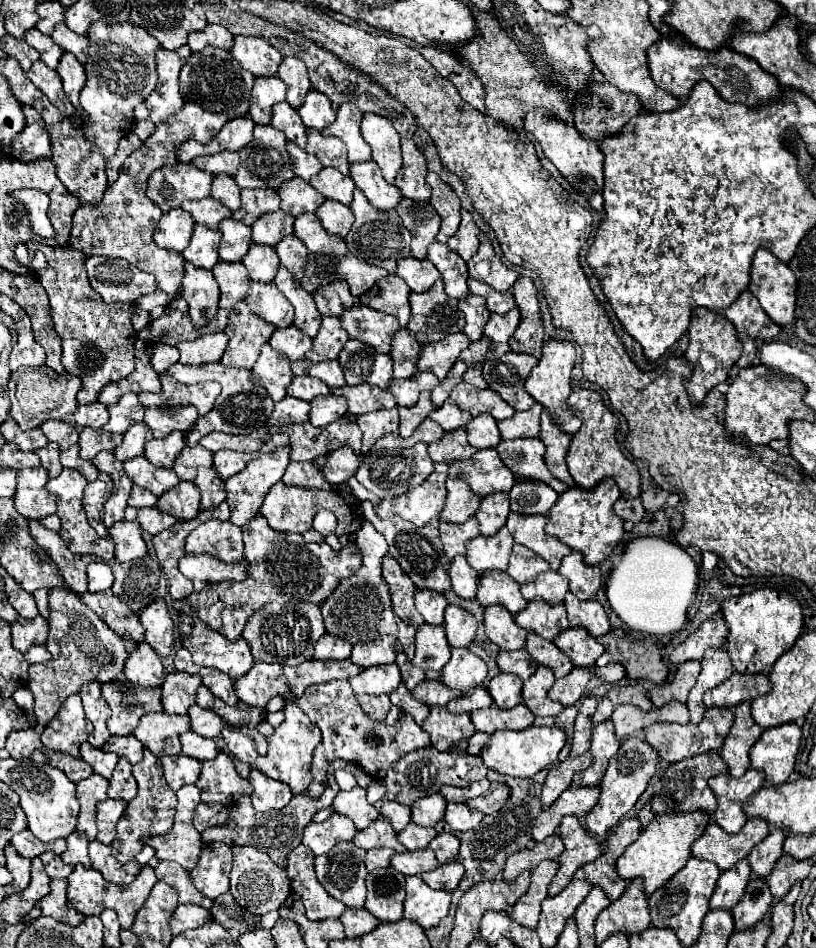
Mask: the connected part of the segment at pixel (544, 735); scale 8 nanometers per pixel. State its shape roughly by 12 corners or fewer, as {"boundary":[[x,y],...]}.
{"boundary":[[560,727],[494,731],[488,769],[532,777],[566,745]]}

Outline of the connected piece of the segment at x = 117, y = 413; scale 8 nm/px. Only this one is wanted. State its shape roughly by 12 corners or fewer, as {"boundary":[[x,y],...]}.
{"boundary":[[126,393],[108,407],[104,431],[126,433],[144,419],[136,393]]}

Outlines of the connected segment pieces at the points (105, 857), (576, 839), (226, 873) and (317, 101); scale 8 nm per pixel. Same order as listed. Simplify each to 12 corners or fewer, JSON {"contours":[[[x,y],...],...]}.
{"contours":[[[90,841],[92,867],[106,881],[128,885],[142,869],[138,861],[120,863],[110,845]],[[566,815],[558,831],[566,849],[550,883],[558,895],[584,863],[602,855],[600,841]],[[206,843],[190,877],[208,899],[230,887],[232,849]],[[308,91],[298,113],[304,125],[324,131],[336,115],[330,99]]]}

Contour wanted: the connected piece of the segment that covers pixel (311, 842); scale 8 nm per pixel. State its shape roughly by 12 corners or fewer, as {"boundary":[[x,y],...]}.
{"boundary":[[344,815],[310,823],[302,843],[326,855],[338,841],[352,841],[358,829]]}

